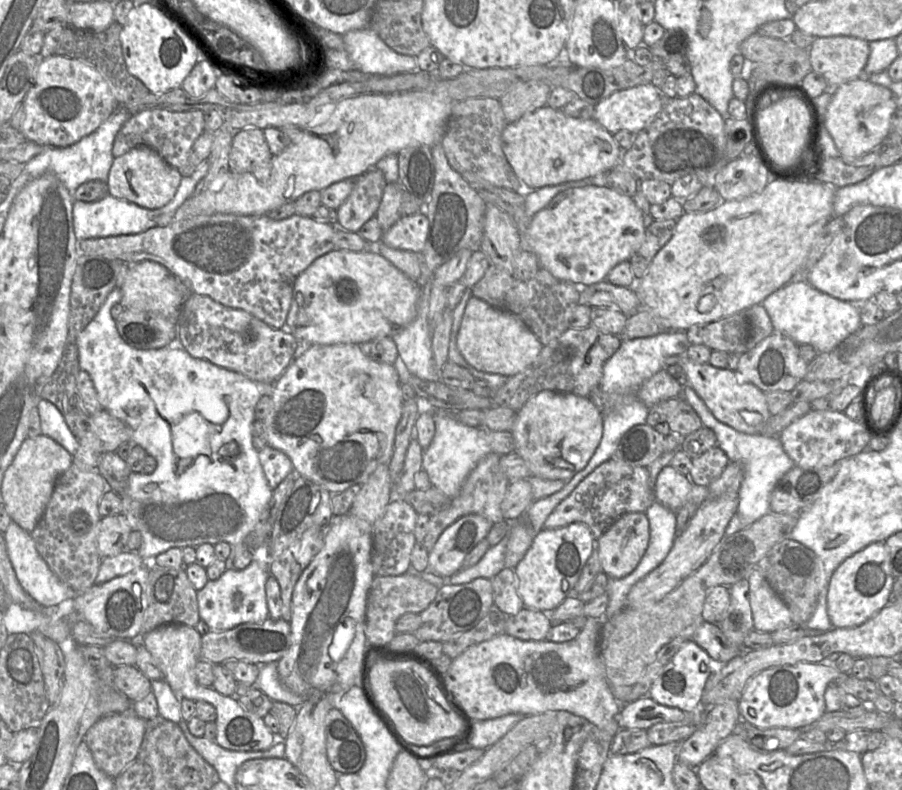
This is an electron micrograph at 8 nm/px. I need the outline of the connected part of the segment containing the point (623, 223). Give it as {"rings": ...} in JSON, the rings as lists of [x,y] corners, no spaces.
{"rings":[[[587,185],[573,189],[567,189],[556,195],[549,204],[538,211],[532,218],[526,233],[523,234],[523,247],[536,254],[540,262],[540,267],[549,271],[554,277],[568,281],[579,286],[591,285],[607,278],[608,273],[619,263],[630,259],[632,254],[638,250],[645,239],[645,217],[636,206],[633,198],[623,195],[616,190],[606,186]]]}

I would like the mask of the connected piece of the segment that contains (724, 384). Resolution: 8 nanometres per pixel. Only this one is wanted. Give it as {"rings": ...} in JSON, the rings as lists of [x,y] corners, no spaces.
{"rings":[[[685,355],[665,358],[665,366],[679,363],[685,373],[685,385],[691,387],[703,400],[707,408],[720,422],[747,434],[759,434],[762,426],[770,418],[766,393],[757,386],[744,380],[736,371],[717,368],[707,363],[696,363]]]}

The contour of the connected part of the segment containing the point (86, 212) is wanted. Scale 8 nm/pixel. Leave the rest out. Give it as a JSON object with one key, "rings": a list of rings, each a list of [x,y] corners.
{"rings":[[[208,161],[202,162],[190,176],[182,178],[173,199],[165,206],[156,209],[147,209],[110,194],[98,202],[74,200],[73,227],[78,241],[88,238],[138,234],[157,226],[169,225],[174,221],[177,209],[193,195],[197,184],[206,176],[208,169]]]}

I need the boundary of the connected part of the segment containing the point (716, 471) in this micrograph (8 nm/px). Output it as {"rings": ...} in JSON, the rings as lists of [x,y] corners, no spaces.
{"rings":[[[717,445],[702,455],[692,458],[689,479],[693,485],[708,487],[729,463],[725,452]]]}

